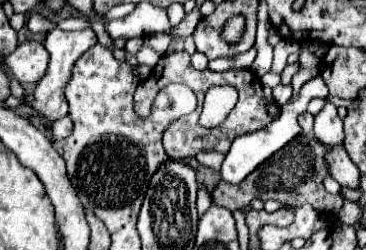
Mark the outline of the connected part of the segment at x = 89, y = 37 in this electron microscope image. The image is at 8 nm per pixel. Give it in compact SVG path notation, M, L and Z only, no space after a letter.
M59 28L51 30L51 32L47 34L47 38L45 38L45 48L47 48L47 52L49 52L49 56L51 56L49 66L47 66L47 72L45 72L45 76L37 82L35 90L25 96L25 104L31 106L37 114L45 116L49 122L55 122L55 120L67 116L67 100L65 100L63 92L65 92L65 86L67 86L67 82L69 82L69 78L71 78L71 68L73 68L73 64L77 62L77 58L79 58L85 50L89 50L91 46L95 46L95 44L97 44L97 36L95 36L95 32L89 30L89 28L87 28L87 30L77 30L77 32L65 32L65 30L59 30Z

